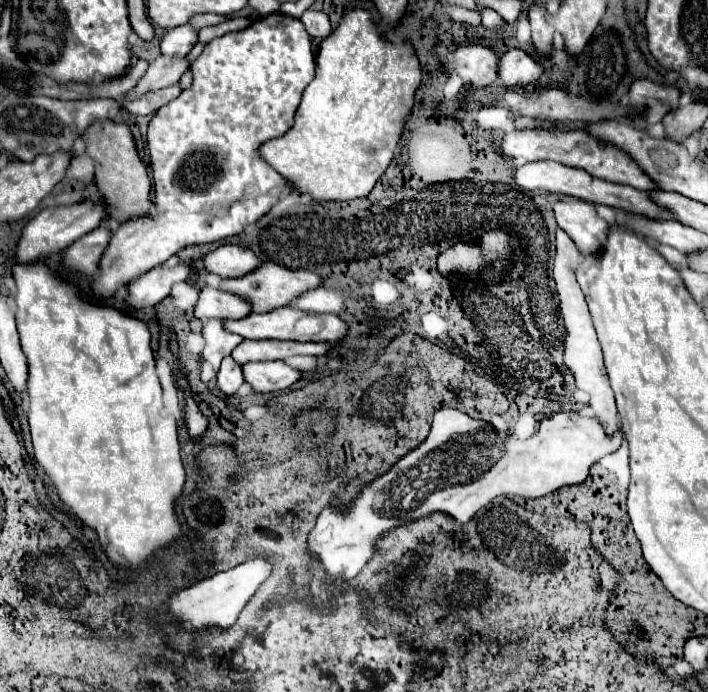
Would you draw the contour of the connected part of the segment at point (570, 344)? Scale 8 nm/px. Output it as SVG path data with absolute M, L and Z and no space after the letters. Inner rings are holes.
M557 229L557 255L555 255L553 279L557 283L557 295L559 295L559 311L557 313L567 329L565 339L563 339L563 363L573 373L577 387L581 391L589 393L589 407L593 409L595 417L601 421L601 427L605 429L605 433L615 433L621 427L619 413L615 407L615 397L613 397L613 391L611 391L611 385L607 379L607 371L603 365L601 345L597 341L597 335L595 335L595 329L591 323L591 315L587 311L583 291L581 291L577 277L575 277L581 261L583 261L583 255L579 253L579 249L571 241L571 237L563 229Z

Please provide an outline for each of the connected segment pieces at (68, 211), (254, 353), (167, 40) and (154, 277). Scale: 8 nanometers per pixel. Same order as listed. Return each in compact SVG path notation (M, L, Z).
M75 203L65 207L53 207L53 209L41 209L23 229L17 247L15 247L15 263L37 263L43 261L55 253L61 253L65 247L69 247L77 237L83 237L85 233L99 227L103 217L107 215L105 205L101 203Z
M243 339L231 353L231 357L245 365L249 361L273 361L289 355L323 355L329 351L327 343L297 343L297 341L249 341Z
M181 25L177 29L169 29L163 35L161 41L161 53L167 57L175 57L175 55L187 55L193 45L197 43L197 31L189 25Z
M187 265L155 267L129 285L125 305L131 311L139 311L139 309L157 305L161 299L165 299L169 295L173 283L185 281L187 277L189 277Z

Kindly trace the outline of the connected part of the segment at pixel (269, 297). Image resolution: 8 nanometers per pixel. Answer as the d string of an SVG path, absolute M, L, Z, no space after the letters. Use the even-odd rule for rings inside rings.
M263 261L253 273L247 273L245 277L223 279L223 283L219 285L219 289L221 291L227 291L227 293L233 293L233 295L239 295L239 297L245 297L245 301L249 301L253 313L267 313L267 311L271 311L275 307L287 305L291 299L295 299L303 291L309 291L309 289L319 287L319 283L321 283L321 279L315 273L309 273L305 269L291 271L291 269L281 267L277 263Z

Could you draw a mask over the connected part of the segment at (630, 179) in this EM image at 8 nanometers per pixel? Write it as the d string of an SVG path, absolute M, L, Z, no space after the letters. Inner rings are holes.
M566 123L560 130L533 129L533 131L507 133L501 141L501 151L505 157L517 159L517 161L547 161L549 159L549 161L557 161L557 163L563 163L569 167L579 167L579 169L589 171L593 177L631 185L639 191L657 189L657 185L637 167L637 163L627 153L623 153L621 149L617 149L609 143L601 143L601 141L589 137L583 129L571 131Z

